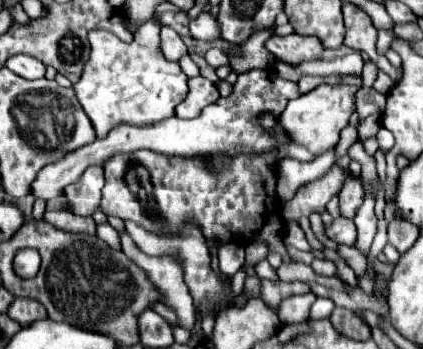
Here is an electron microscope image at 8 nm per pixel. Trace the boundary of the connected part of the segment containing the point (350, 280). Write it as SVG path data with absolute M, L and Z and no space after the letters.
M325 248L323 253L328 259L332 260L336 264L336 275L339 278L344 279L349 285L357 285L358 279L354 271L346 264L346 262L337 254L335 250Z

